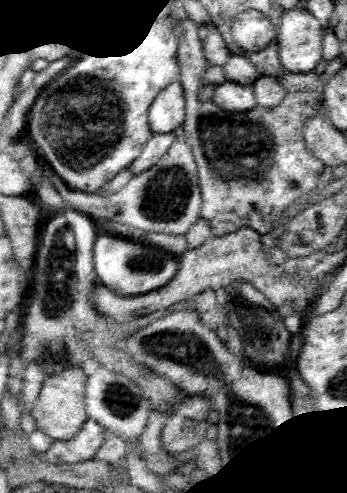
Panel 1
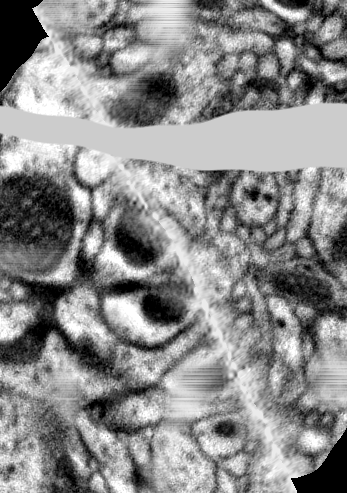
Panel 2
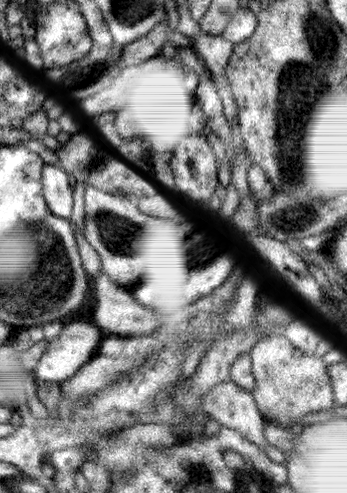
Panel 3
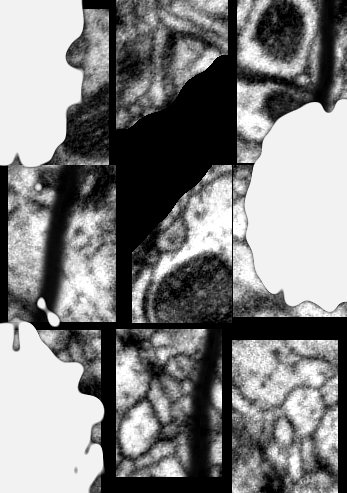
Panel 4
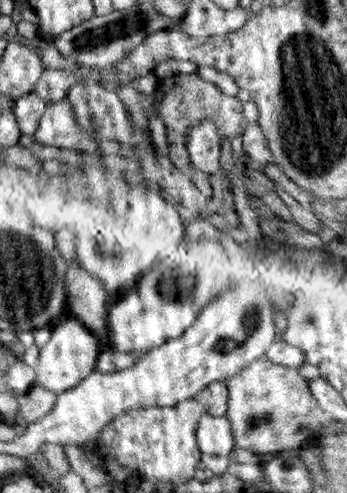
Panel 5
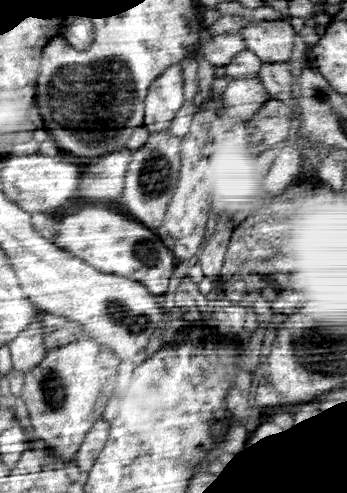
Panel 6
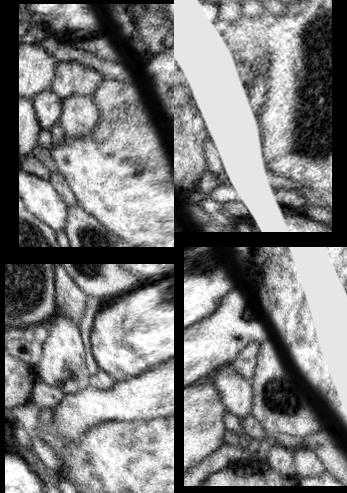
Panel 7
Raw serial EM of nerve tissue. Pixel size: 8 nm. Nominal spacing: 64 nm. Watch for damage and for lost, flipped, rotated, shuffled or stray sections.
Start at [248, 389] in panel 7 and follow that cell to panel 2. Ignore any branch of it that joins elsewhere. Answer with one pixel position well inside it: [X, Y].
[116, 465]

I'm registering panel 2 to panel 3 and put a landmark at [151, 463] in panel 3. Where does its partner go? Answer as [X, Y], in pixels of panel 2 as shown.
[29, 468]

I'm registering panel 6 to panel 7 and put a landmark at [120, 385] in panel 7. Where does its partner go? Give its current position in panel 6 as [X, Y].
[44, 242]

